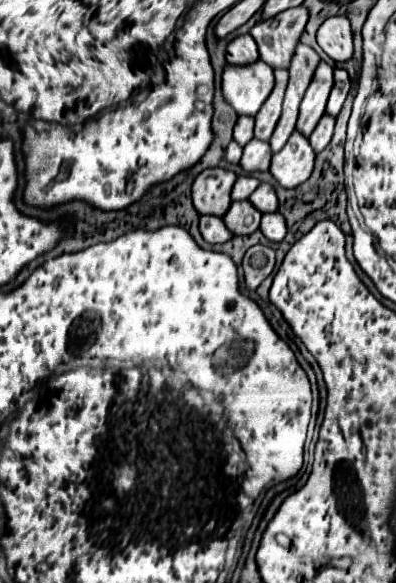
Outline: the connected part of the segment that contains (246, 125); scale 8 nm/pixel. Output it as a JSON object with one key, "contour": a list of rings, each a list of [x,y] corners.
{"contour":[[[241,115],[237,119],[237,125],[235,125],[235,131],[233,131],[233,139],[245,147],[251,139],[253,139],[253,117],[247,117],[247,115]]]}

